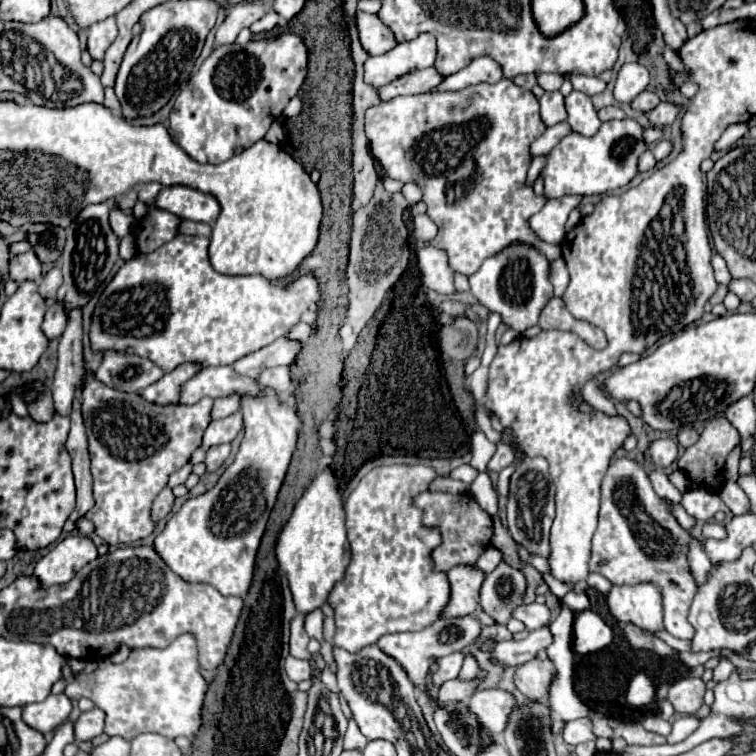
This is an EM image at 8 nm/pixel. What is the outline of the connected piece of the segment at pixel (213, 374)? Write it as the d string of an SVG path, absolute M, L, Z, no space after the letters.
M230 365L226 367L206 367L200 369L192 379L182 383L180 391L180 403L192 405L200 401L202 397L224 397L226 393L258 393L260 383L250 381L248 377L242 377L234 373Z

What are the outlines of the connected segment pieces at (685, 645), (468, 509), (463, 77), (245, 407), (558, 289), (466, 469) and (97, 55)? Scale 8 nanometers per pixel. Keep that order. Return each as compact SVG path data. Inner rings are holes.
M660 631L660 633L656 633L660 639L664 639L670 647L674 647L674 649L678 649L678 651L688 651L690 649L690 641L680 641L680 639L676 639L676 637L672 637L670 633L666 633L666 631Z
M420 493L414 499L414 505L422 509L422 525L430 529L438 529L442 543L432 551L434 571L450 571L456 565L474 565L474 561L482 555L486 547L490 547L492 539L492 519L480 509L470 493Z
M478 57L466 69L446 77L440 85L432 89L432 93L434 91L458 91L468 85L482 83L482 81L498 83L500 79L502 79L502 67L496 61L490 61L490 57Z
M262 387L260 395L250 397L244 395L240 399L240 411L244 415L244 429L246 435L242 439L240 451L234 459L234 463L222 473L214 489L206 491L204 495L198 495L194 499L188 499L182 509L172 515L164 531L154 539L156 553L164 559L164 563L184 581L188 583L208 583L214 589L218 589L222 595L234 595L244 599L252 581L254 571L254 557L256 549L260 545L260 539L266 529L268 515L276 503L276 495L280 491L280 485L284 481L286 469L292 459L292 451L296 449L296 437L300 419L292 407L286 405L286 401L280 399L278 391L270 387Z
M558 259L556 263L552 263L550 281L552 281L554 296L562 297L566 291L566 285L568 285L568 271L566 271L566 265L564 265L562 259Z
M462 465L462 467L458 467L450 473L452 479L460 479L460 481L466 481L466 483L472 483L476 479L476 475L478 475L478 471L470 465Z
M108 17L106 21L94 23L88 29L88 53L90 53L90 57L102 61L106 49L114 43L116 37L118 37L118 27L116 27L114 17Z

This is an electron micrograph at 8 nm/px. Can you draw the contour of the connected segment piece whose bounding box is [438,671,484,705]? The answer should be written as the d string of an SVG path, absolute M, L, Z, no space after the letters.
M484 671L478 673L476 681L460 681L460 679L454 679L454 681L446 681L446 685L440 687L438 691L438 703L446 705L446 703L458 703L466 697L470 697L474 693L474 689L478 687L480 679L484 677Z

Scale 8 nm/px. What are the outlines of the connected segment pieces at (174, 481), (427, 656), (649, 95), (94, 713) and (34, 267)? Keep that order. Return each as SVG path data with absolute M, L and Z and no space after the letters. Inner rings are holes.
M187 463L180 470L174 472L170 475L168 480L168 486L170 488L174 488L178 485L184 484L189 475L192 473L193 465L191 463Z
M470 615L458 617L458 619L438 619L432 625L428 625L426 629L416 631L416 633L386 635L378 641L378 647L402 663L402 667L406 669L408 677L414 681L416 687L424 687L424 681L428 679L428 669L434 663L434 657L442 657L442 655L448 655L454 651L464 651L466 647L472 647L474 641L478 641L480 631L482 631L482 623Z
M644 91L644 93L640 93L640 95L632 101L632 109L634 109L634 111L648 113L648 111L652 111L658 103L660 103L660 99L656 97L656 93L652 93L652 91Z
M92 709L92 711L86 711L78 717L78 721L74 723L74 737L76 737L76 743L82 743L82 741L92 741L94 737L102 735L102 729L104 729L104 711L102 709Z
M26 251L22 255L14 255L10 257L10 279L14 279L16 283L22 283L22 281L38 281L38 277L42 277L42 271L40 271L40 261L38 257L32 253L32 251Z

